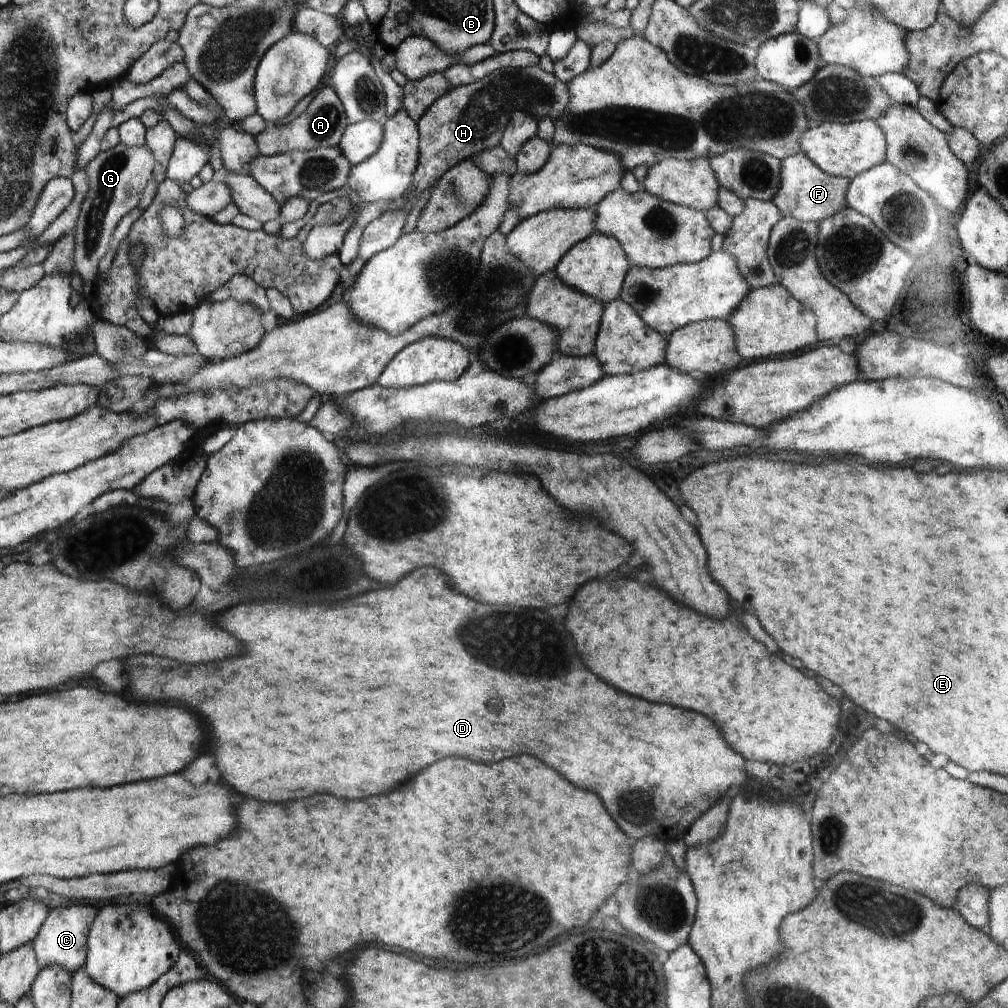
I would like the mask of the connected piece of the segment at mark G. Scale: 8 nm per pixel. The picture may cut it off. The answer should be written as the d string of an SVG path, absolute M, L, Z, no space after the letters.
M120 142L105 151L100 151L88 164L89 191L84 199L75 226L74 264L72 274L80 276L83 282L92 282L99 274L98 261L106 254L113 232L118 223L138 207L138 202L155 165L152 152L144 144L129 147Z

